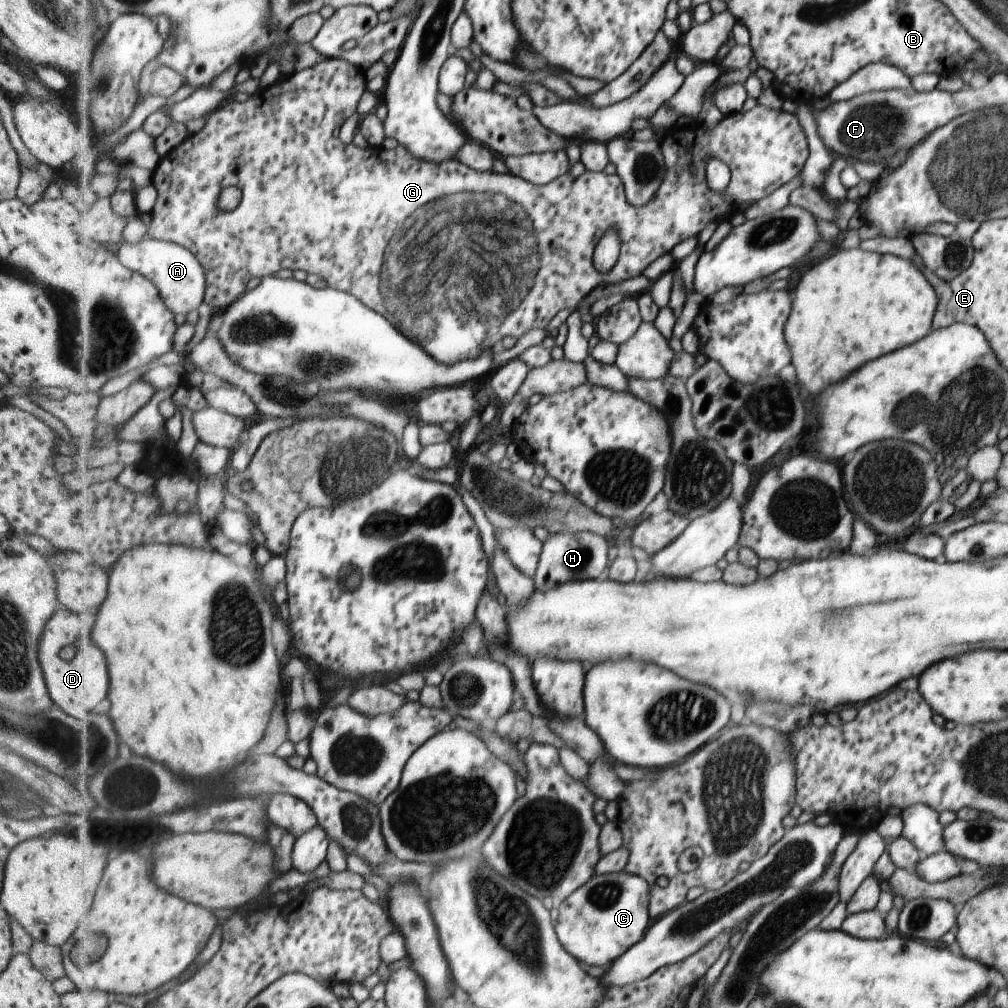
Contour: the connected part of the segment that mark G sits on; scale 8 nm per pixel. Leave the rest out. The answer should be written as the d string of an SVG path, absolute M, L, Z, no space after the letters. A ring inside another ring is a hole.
M325 59L324 61L296 72L259 89L252 97L244 103L229 100L214 114L207 117L202 130L185 138L175 149L166 156L160 158L152 186L157 190L157 199L153 210L149 213L151 219L149 232L151 238L169 241L187 247L205 267L207 278L209 278L209 289L206 290L205 302L215 311L223 312L229 305L233 305L238 298L247 292L247 286L251 278L271 277L277 270L290 269L304 270L308 274L319 275L327 281L329 287L340 291L354 294L361 302L376 310L379 314L386 316L407 338L414 339L427 354L432 354L439 362L456 363L465 362L467 359L479 358L484 348L498 348L509 342L519 340L527 331L547 328L549 322L565 308L575 308L582 300L589 297L592 291L601 285L614 285L641 276L651 262L655 262L659 256L670 253L677 244L685 242L691 236L699 236L701 230L714 222L716 224L727 221L732 224L740 220L742 214L741 206L749 202L757 202L759 198L771 194L779 186L791 180L799 174L803 163L807 160L807 144L805 136L801 132L801 126L793 113L783 108L768 109L756 104L751 110L733 113L723 117L723 120L714 129L707 130L699 125L694 144L688 146L687 133L683 136L684 128L677 124L658 134L658 140L664 152L666 160L666 177L662 185L649 204L635 208L626 197L626 188L621 177L615 172L605 174L599 171L587 171L573 178L569 173L557 178L556 181L546 185L536 185L520 176L511 173L497 173L493 171L480 171L455 159L444 160L434 163L415 156L404 144L399 144L391 151L385 151L383 147L359 148L352 143L343 144L339 138L335 138L335 130L343 126L347 118L351 118L357 112L357 104L367 90L365 70L355 66L345 59ZM710 159L725 161L732 172L731 184L727 192L718 193L709 190L706 170ZM237 187L242 190L242 201L233 212L224 213L219 210L219 195L224 188ZM617 227L622 240L622 249L617 264L608 272L602 273L594 265L594 254L596 246L602 236L610 228Z

